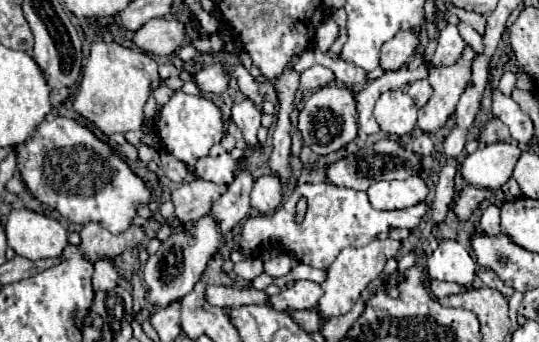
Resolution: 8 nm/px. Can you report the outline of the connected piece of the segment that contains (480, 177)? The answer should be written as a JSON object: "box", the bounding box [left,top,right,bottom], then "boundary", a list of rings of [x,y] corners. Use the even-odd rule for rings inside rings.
{"box":[460,143,520,191],"boundary":[[[516,143],[484,145],[460,161],[460,173],[470,185],[496,191],[512,177],[520,153]]]}

